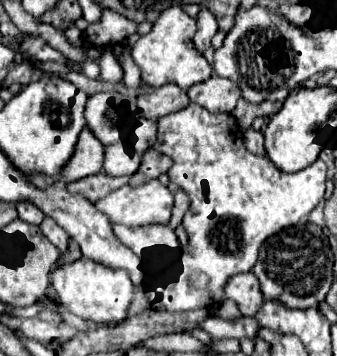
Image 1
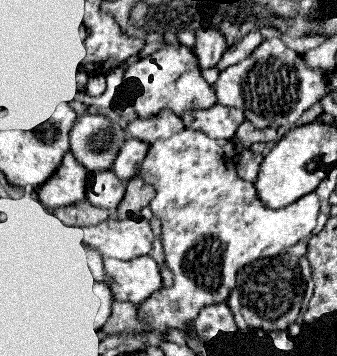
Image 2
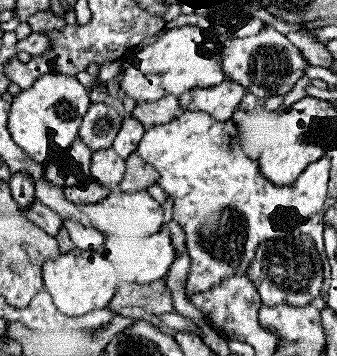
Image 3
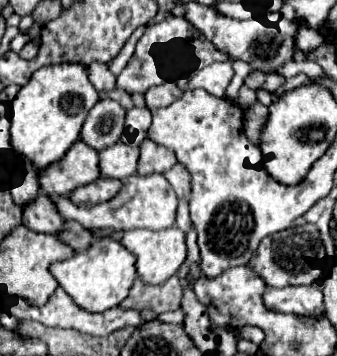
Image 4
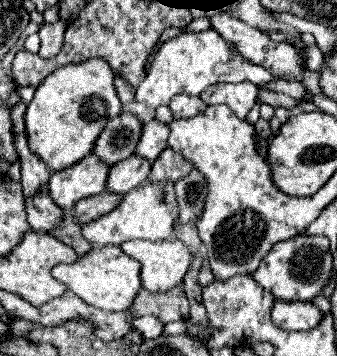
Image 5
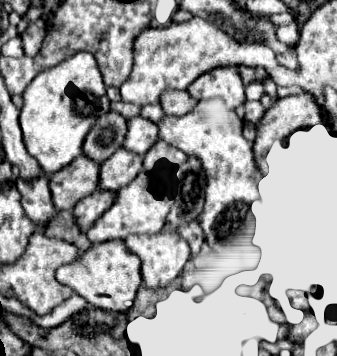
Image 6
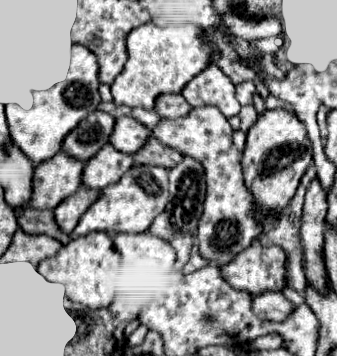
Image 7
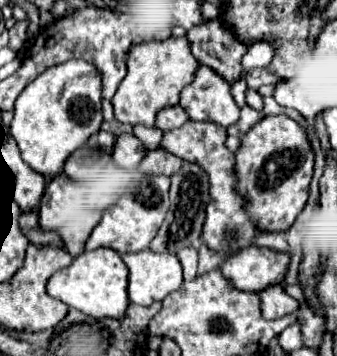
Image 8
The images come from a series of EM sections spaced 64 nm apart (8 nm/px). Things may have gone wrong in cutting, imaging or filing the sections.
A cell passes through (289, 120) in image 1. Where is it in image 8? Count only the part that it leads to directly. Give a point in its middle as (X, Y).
(275, 166)

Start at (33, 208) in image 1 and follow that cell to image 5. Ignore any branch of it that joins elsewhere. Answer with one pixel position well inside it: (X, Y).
(34, 175)

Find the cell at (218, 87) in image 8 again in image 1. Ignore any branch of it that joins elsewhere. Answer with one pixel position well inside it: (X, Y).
(218, 95)

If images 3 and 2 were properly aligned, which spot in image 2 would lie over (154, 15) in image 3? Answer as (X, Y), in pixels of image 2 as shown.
(141, 31)

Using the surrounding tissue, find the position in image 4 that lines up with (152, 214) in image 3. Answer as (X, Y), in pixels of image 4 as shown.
(171, 203)

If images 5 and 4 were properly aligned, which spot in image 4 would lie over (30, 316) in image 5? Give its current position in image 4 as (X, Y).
(28, 315)

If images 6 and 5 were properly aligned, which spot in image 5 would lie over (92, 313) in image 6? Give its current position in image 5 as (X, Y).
(87, 310)

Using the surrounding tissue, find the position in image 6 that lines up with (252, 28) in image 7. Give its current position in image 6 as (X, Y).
(259, 21)

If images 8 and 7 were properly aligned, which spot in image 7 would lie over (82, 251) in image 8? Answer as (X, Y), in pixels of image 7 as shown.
(73, 234)

